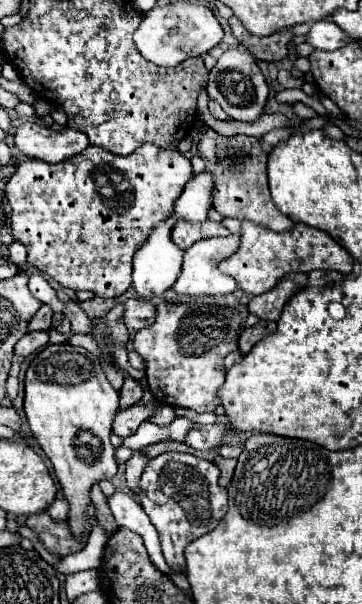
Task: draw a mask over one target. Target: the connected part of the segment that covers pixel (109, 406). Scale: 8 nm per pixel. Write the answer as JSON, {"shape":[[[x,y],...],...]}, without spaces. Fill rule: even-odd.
{"shape":[[[48,344],[40,350],[28,366],[24,386],[24,412],[32,436],[52,462],[64,496],[70,502],[70,528],[74,534],[82,534],[82,514],[90,504],[90,488],[104,478],[112,478],[118,468],[110,434],[120,394],[108,382],[98,358],[70,344]]]}

